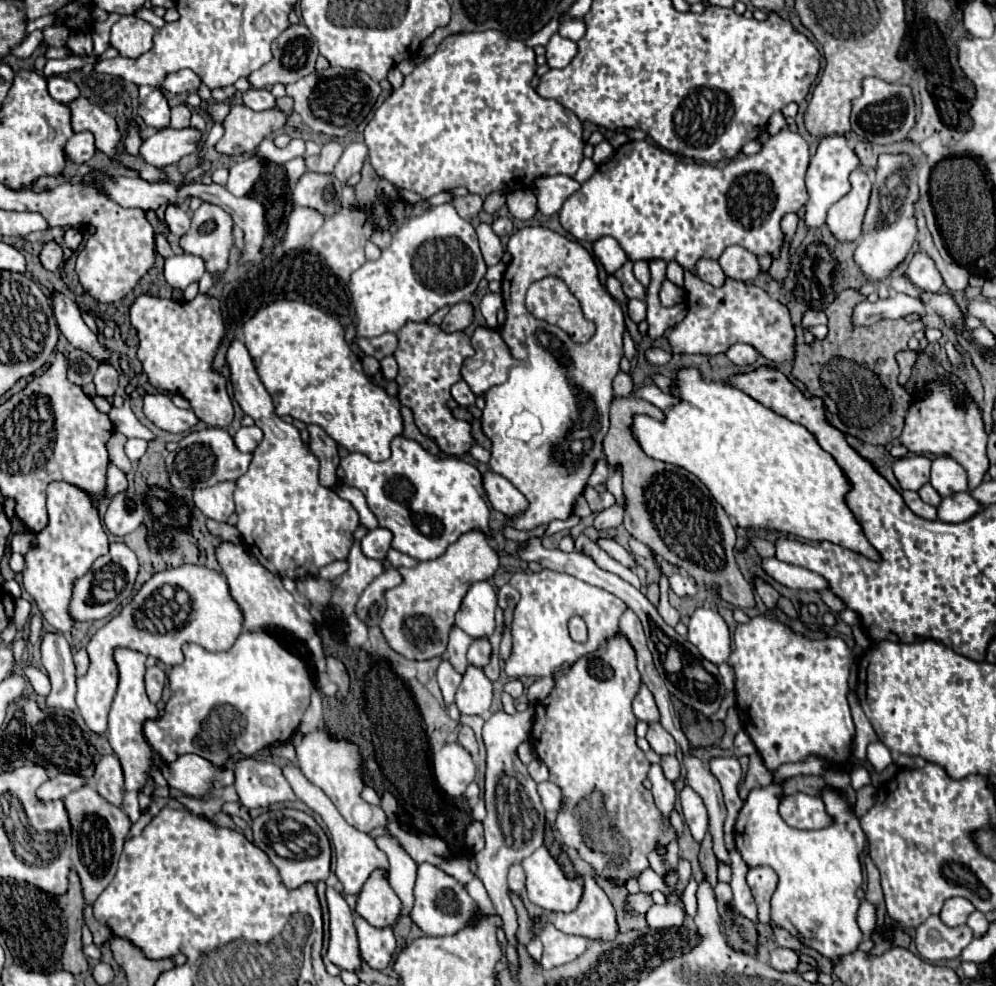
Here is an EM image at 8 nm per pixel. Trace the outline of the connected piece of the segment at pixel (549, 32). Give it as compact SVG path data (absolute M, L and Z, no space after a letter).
M554 17L554 19L550 19L550 21L548 21L548 23L538 31L538 33L534 33L534 35L526 41L526 45L528 45L528 47L546 45L546 43L550 41L550 37L560 29L560 23L562 23L562 21L560 21L560 19L556 19L556 17Z

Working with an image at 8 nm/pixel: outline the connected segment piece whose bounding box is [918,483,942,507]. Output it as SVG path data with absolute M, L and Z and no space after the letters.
M926 483L926 485L918 491L918 495L922 497L922 501L926 501L926 503L930 503L930 505L934 505L934 507L938 507L940 501L942 501L940 493L938 493L930 483Z

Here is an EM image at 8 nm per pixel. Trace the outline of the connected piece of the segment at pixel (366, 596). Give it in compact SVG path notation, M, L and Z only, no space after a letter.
M388 559L382 561L384 565L384 573L378 575L362 593L362 597L356 603L356 613L358 617L368 625L378 625L384 611L386 611L386 591L394 589L402 583L402 575L398 573L398 569L394 569L390 565Z

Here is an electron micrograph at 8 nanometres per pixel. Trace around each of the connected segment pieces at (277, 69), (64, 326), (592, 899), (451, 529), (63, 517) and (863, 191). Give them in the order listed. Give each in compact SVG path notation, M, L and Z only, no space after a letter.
M298 23L298 25L290 25L286 31L282 31L282 35L272 43L272 61L268 61L266 65L262 65L258 71L254 71L248 79L250 79L250 85L256 87L256 89L264 89L268 85L274 85L274 83L282 83L282 85L288 85L288 83L294 83L306 75L310 75L314 71L314 63L316 63L316 57L318 57L318 43L314 41L314 35L310 33L310 29L304 25L304 23Z
M52 291L50 295L52 299L52 309L54 309L54 317L58 321L60 331L64 333L64 337L76 347L82 349L90 355L94 355L96 361L108 361L110 353L104 345L100 345L98 337L88 329L88 325L82 319L82 311L78 309L76 301L62 293L62 291Z
M568 851L570 859L574 861L576 871L580 871L584 875L584 895L580 899L580 905L572 911L572 913L558 913L554 917L554 927L562 933L568 935L580 935L586 939L596 939L596 941L614 941L618 935L618 921L616 921L616 909L610 903L608 895L602 891L602 887L598 887L598 883L592 877L592 867L586 861L580 861L576 851Z
M398 435L390 447L392 447L390 459L380 463L370 461L362 453L346 455L338 465L338 479L364 493L366 503L370 511L376 515L380 527L386 527L392 531L394 549L414 557L416 561L438 559L446 553L446 547L452 545L462 533L468 533L476 527L486 529L490 509L488 509L484 487L482 487L482 473L474 465L458 457L432 457L416 441L410 441L402 435Z
M54 481L46 491L46 509L48 509L48 525L32 535L32 547L24 555L26 567L24 589L34 597L42 617L58 631L70 631L74 627L74 619L68 613L68 605L72 599L74 581L80 579L92 563L108 553L108 533L100 521L100 511L96 501L80 487L64 481Z
M860 169L850 175L850 183L852 191L834 203L828 211L828 227L832 235L842 241L856 241L862 235L862 221L872 189L868 175Z

